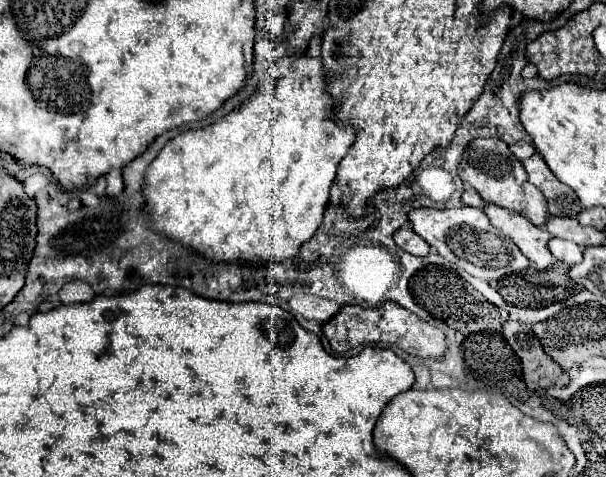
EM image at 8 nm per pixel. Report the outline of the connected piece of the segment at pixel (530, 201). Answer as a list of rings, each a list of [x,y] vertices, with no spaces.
[[[479,138],[469,142],[465,146],[465,152],[459,164],[459,178],[471,184],[487,204],[497,204],[501,208],[515,210],[527,220],[531,220],[535,226],[543,226],[545,220],[549,218],[543,192],[533,184],[529,184],[523,164],[513,156],[513,152],[503,140]]]

